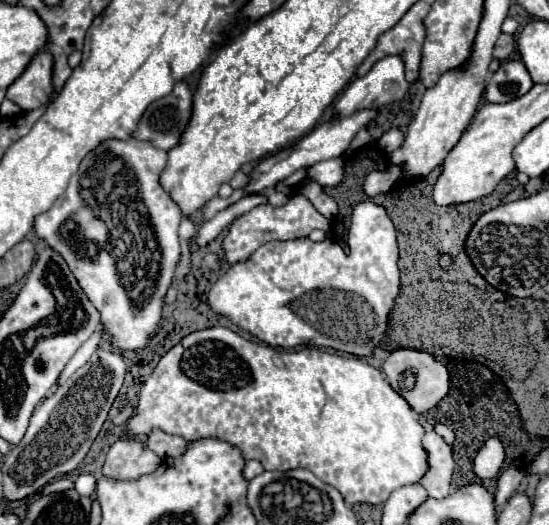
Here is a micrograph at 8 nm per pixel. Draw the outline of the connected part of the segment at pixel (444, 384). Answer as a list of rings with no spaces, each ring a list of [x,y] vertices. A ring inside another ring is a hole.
[[[394,350],[390,352],[390,356],[384,360],[384,374],[390,382],[390,386],[410,404],[410,408],[418,414],[428,414],[432,408],[436,408],[442,398],[448,396],[448,390],[450,390],[450,376],[448,376],[448,370],[434,358],[430,356],[428,352],[420,352],[420,350]],[[404,370],[410,370],[416,378],[416,384],[412,390],[402,390],[400,384],[398,384],[398,378],[404,374]]]

